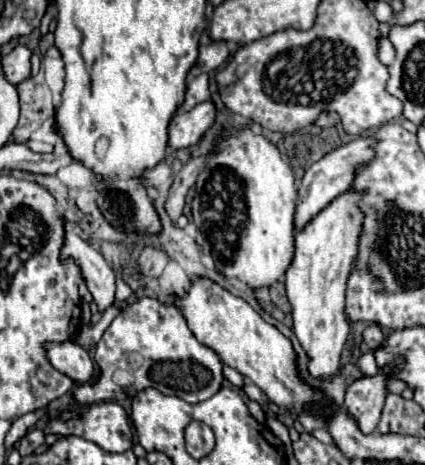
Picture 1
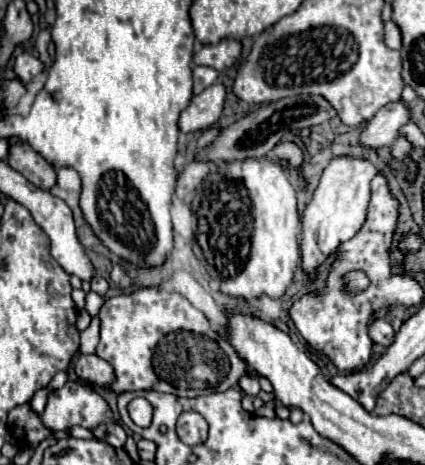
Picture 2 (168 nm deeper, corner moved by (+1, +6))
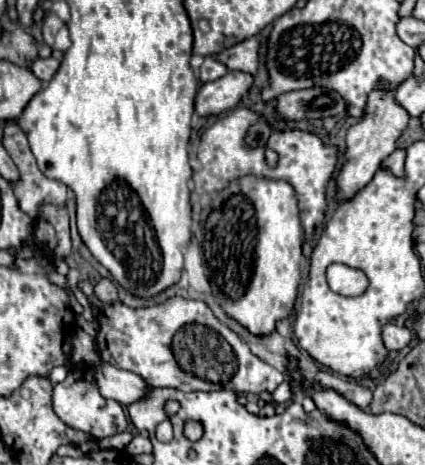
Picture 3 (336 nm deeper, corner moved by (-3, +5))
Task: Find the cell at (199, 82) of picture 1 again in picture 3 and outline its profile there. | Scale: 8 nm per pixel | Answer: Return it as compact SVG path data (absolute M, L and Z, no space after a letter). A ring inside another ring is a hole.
M210 55L210 57L204 59L204 63L200 67L200 81L208 83L208 81L214 81L214 79L220 79L226 73L228 73L228 67L224 67L224 63L220 63L214 55Z

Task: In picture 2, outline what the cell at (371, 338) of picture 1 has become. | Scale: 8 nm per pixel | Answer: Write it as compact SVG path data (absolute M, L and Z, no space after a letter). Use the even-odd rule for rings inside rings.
M378 318L378 320L374 320L374 322L370 324L370 338L372 338L372 342L376 342L376 344L390 346L390 344L394 342L394 330L392 330L392 326L390 326L386 320Z

